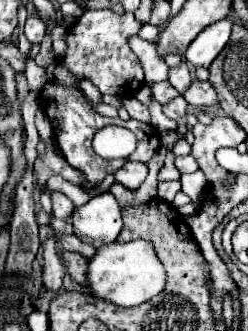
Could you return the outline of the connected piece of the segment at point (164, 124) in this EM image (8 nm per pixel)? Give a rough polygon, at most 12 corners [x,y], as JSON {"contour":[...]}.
{"contour":[[161,105],[149,106],[151,126],[159,132],[176,131],[177,122],[167,118]]}

